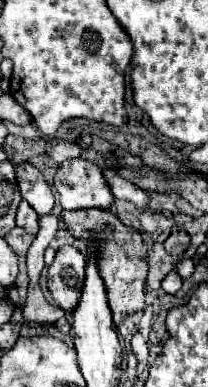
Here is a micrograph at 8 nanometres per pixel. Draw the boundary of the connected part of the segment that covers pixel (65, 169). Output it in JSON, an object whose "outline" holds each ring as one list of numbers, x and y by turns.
{"outline":[[83,158,65,160,59,166,55,174,55,190,61,196,63,210,109,210,113,202,113,194,103,172,93,162]]}

